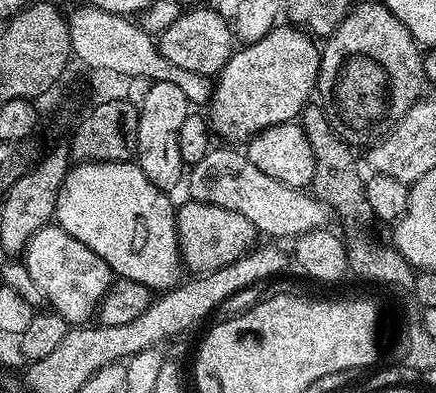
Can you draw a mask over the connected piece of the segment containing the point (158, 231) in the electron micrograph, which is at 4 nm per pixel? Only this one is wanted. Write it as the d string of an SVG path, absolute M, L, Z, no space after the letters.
M132 160L83 161L70 168L63 187L57 192L55 221L63 231L67 231L67 235L79 239L79 243L95 251L95 255L107 262L118 278L141 283L154 291L164 291L174 288L183 274L181 252L177 250L177 214L169 197L170 194L155 187L155 183L143 175L140 165Z

